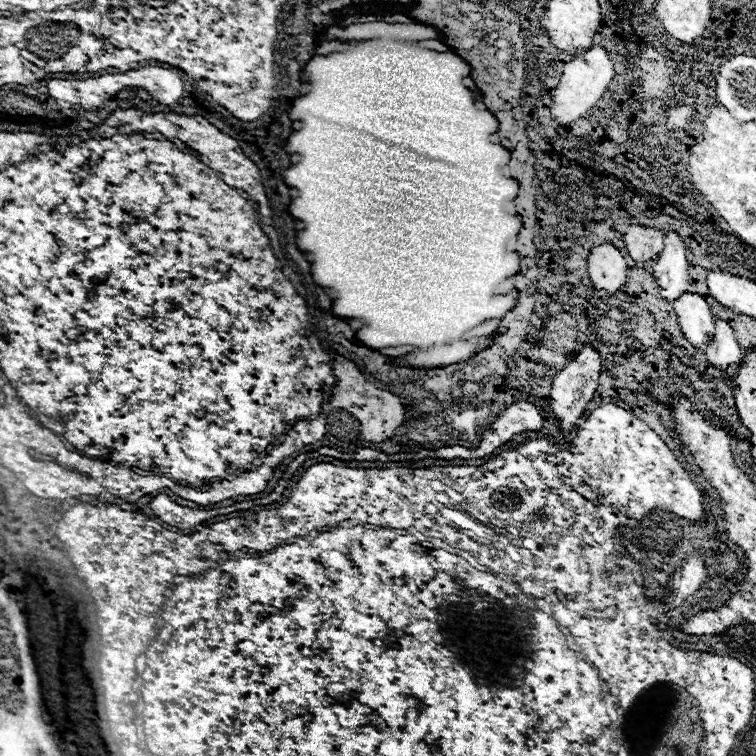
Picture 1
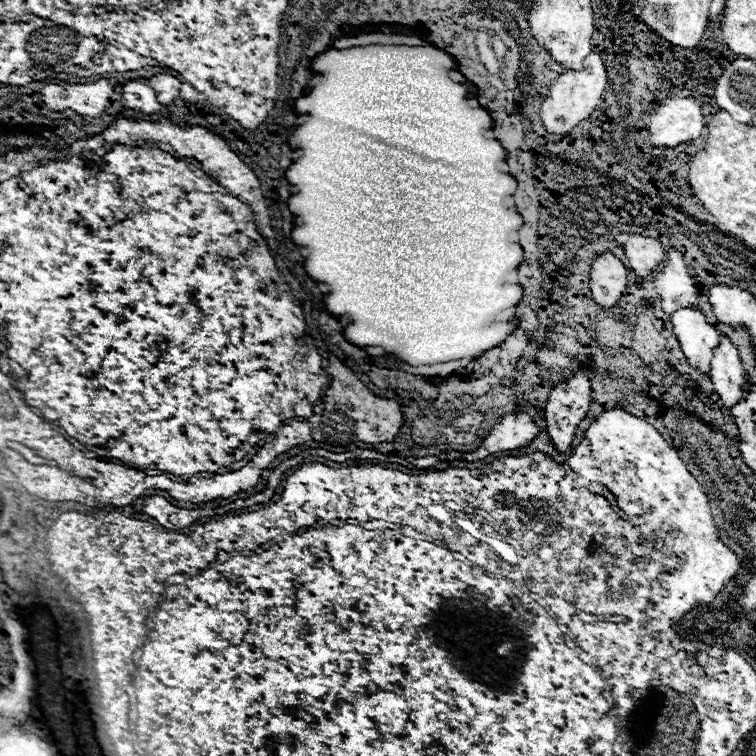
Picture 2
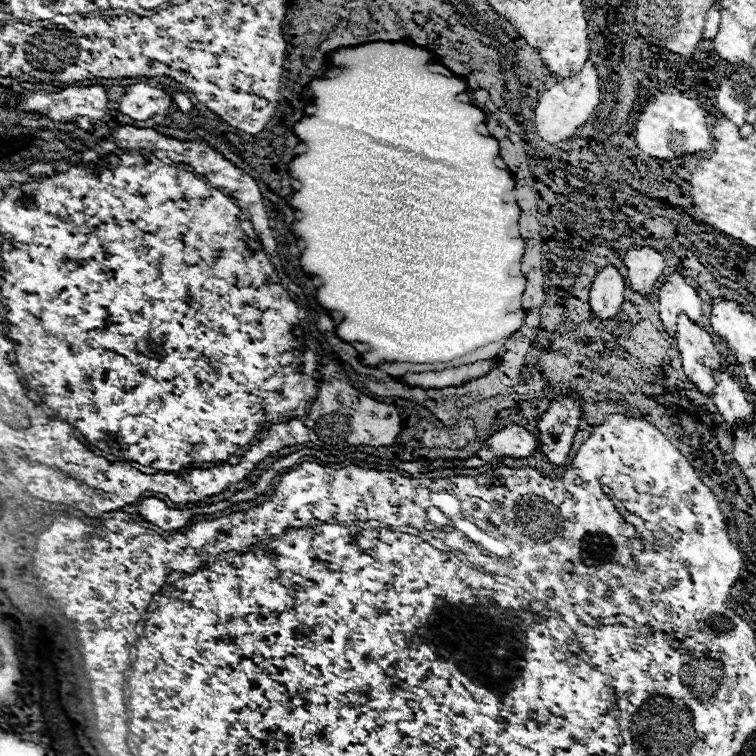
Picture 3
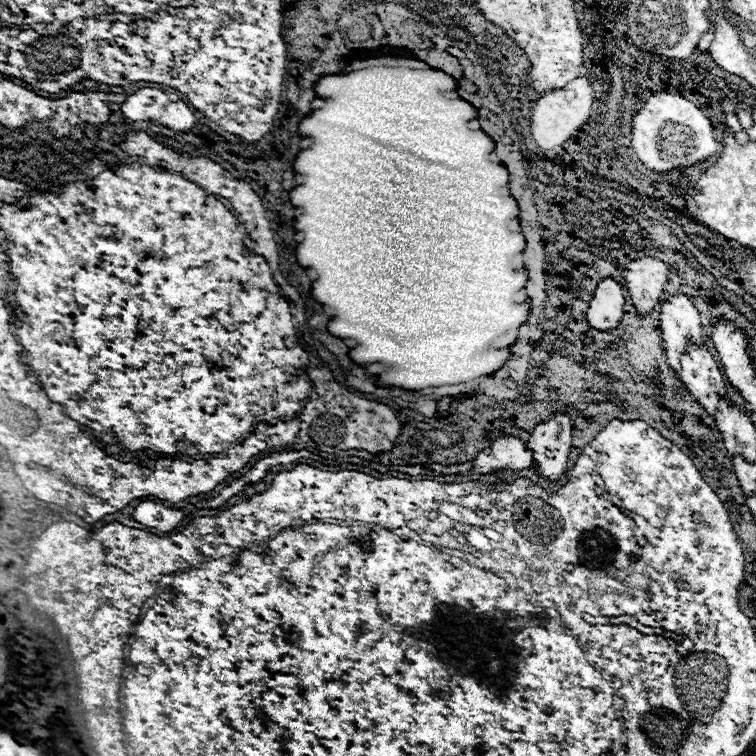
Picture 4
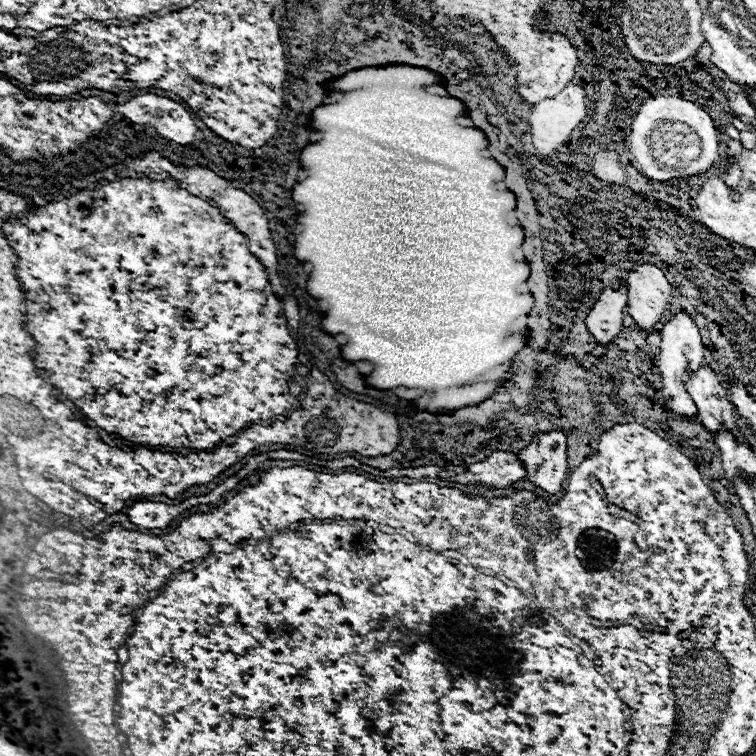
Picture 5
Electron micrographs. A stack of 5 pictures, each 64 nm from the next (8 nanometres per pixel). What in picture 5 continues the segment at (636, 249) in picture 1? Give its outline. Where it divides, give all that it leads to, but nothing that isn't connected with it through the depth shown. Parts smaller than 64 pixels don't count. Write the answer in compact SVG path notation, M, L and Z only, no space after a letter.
M638 264L626 274L628 308L632 318L644 330L652 330L668 314L672 288L664 270L656 264Z

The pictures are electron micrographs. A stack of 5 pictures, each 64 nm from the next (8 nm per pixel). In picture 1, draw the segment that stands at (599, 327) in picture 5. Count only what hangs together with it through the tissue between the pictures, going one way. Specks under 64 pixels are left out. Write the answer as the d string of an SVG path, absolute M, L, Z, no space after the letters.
M610 240L594 246L588 254L588 272L596 288L610 292L618 290L626 282L626 270L624 254Z

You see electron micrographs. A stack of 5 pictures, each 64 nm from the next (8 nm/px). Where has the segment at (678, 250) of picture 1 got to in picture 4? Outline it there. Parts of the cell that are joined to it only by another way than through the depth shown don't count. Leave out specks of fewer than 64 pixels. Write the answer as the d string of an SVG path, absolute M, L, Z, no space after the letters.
M674 292L668 294L666 300L662 302L660 322L668 362L680 374L680 356L686 348L686 336L692 336L698 342L702 340L700 312L692 298L688 298L682 292Z

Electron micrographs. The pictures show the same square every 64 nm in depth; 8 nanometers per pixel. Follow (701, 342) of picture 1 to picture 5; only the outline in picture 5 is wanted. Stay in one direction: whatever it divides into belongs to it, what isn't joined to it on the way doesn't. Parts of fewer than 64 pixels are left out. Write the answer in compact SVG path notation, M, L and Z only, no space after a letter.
M704 362L696 372L686 374L684 382L688 386L688 394L692 396L698 414L702 416L702 424L710 432L718 432L720 422L726 422L730 428L734 422L734 406L728 402L728 392L718 382L714 370Z

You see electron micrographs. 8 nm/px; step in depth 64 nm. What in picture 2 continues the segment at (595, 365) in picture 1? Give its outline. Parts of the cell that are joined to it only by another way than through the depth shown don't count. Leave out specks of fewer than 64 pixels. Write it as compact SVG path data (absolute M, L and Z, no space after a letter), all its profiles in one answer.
M584 370L574 372L552 390L546 404L546 430L556 450L564 452L570 448L572 436L588 412L590 400L590 376Z

